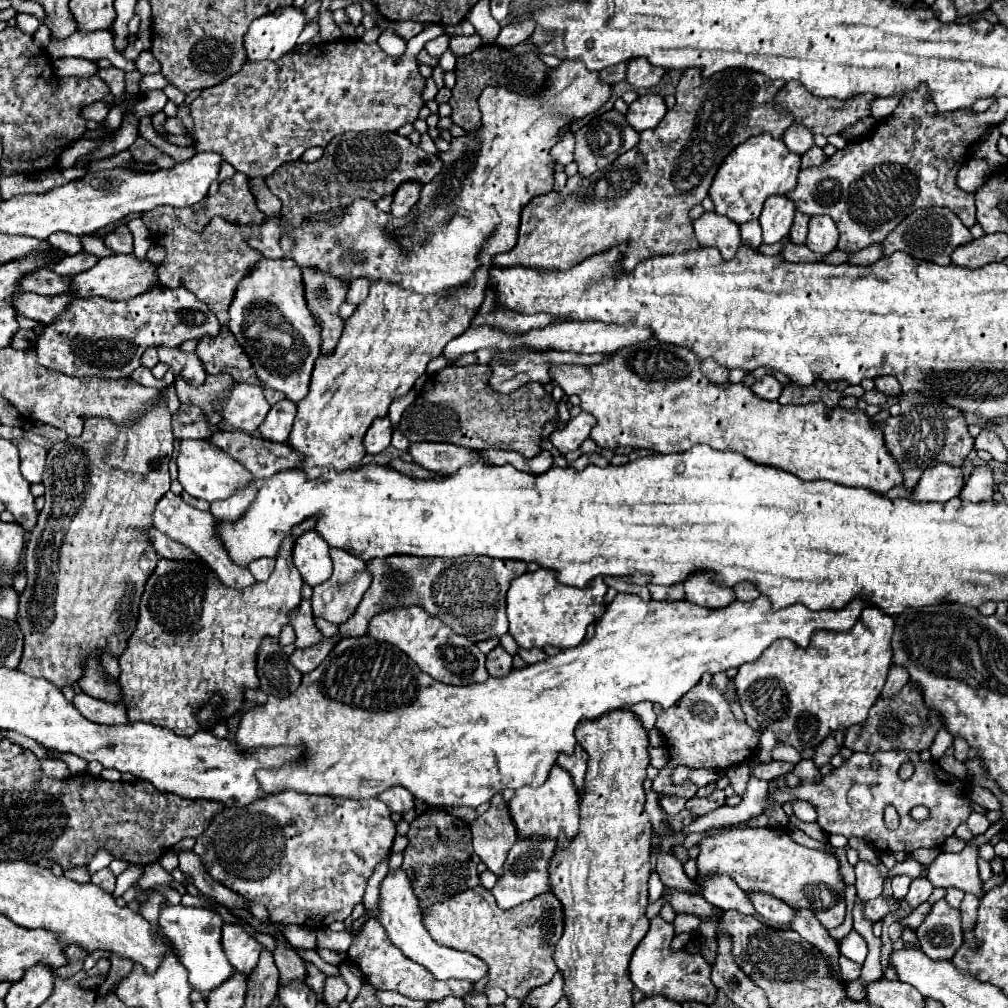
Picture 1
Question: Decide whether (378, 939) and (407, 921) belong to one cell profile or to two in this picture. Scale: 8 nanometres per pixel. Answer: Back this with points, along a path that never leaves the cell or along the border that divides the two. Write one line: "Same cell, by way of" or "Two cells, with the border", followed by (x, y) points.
Two cells, with the border (377, 919), (384, 927), (384, 930), (386, 930), (389, 941), (394, 946), (397, 946), (397, 949), (400, 949), (401, 953), (404, 953), (405, 956)

